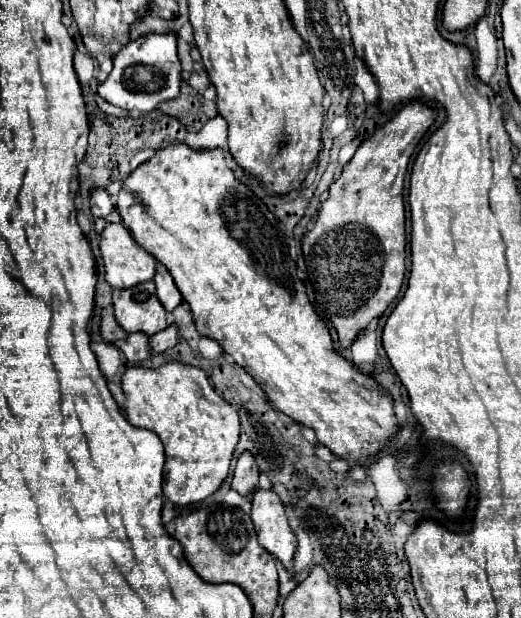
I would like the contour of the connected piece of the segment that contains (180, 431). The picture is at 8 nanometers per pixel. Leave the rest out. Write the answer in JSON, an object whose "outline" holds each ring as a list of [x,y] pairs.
{"outline":[[[169,362],[153,370],[129,366],[121,386],[127,396],[125,418],[133,426],[155,432],[165,446],[165,498],[175,506],[187,506],[211,496],[227,478],[239,440],[239,416],[215,394],[205,372],[181,362]]]}

